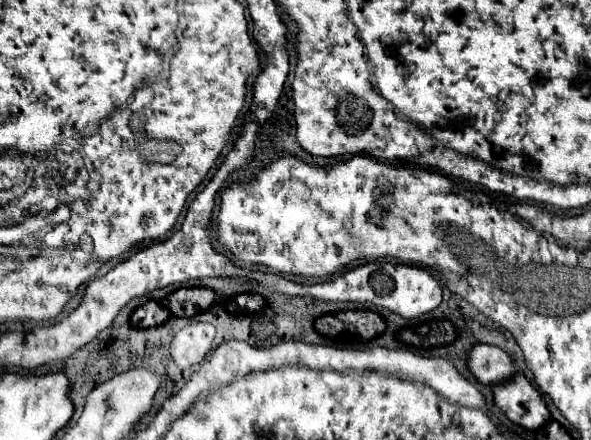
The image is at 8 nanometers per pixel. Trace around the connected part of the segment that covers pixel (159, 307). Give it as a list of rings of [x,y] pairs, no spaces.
[[[150,299],[148,303],[144,303],[142,307],[138,307],[138,309],[132,313],[130,323],[132,323],[134,327],[144,327],[144,329],[148,329],[148,327],[158,327],[158,325],[166,323],[166,321],[170,319],[170,315],[172,315],[172,313],[170,313],[162,303]]]

